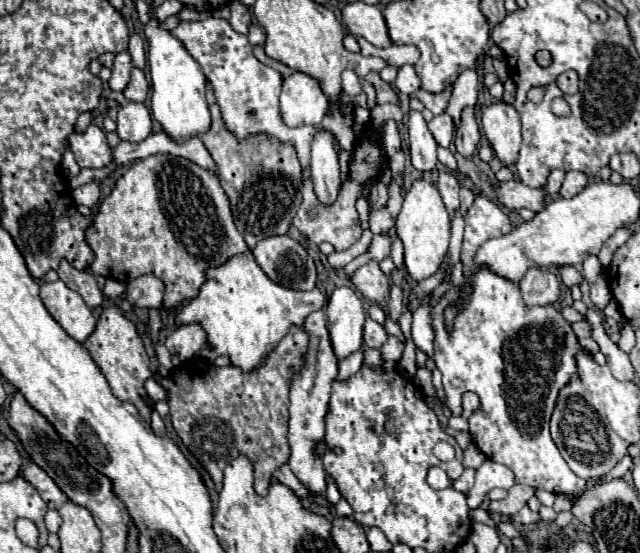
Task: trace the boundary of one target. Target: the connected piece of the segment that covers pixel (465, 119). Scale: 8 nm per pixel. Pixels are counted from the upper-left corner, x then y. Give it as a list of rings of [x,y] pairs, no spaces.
[[[468,106],[468,108],[464,108],[464,112],[462,112],[462,118],[460,118],[460,126],[458,126],[458,130],[456,130],[456,140],[454,140],[454,144],[456,144],[456,150],[458,150],[464,158],[472,160],[472,154],[474,154],[474,150],[478,148],[478,142],[480,142],[478,122],[476,122],[476,118],[474,118],[474,108]]]

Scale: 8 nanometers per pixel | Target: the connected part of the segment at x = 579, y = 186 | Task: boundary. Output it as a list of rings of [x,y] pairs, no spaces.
[[[566,172],[566,178],[564,178],[562,188],[560,188],[560,196],[562,198],[572,198],[580,190],[584,190],[586,184],[588,184],[588,178],[582,172]]]

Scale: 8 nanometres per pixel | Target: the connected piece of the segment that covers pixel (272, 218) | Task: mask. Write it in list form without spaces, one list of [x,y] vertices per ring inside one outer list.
[[[210,86],[206,90],[206,98],[212,114],[212,126],[200,138],[216,162],[216,176],[228,194],[234,224],[252,250],[260,240],[268,236],[284,236],[288,232],[302,202],[302,168],[296,158],[296,150],[288,144],[278,144],[266,136],[252,136],[242,142],[236,140],[224,128],[220,108]]]

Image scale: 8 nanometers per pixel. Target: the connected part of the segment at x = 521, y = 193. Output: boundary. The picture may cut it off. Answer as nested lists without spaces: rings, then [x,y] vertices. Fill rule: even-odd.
[[[508,180],[508,182],[498,182],[494,190],[498,196],[498,202],[506,208],[512,208],[512,210],[528,208],[532,212],[540,212],[540,208],[544,208],[542,188],[528,188],[518,180]]]

